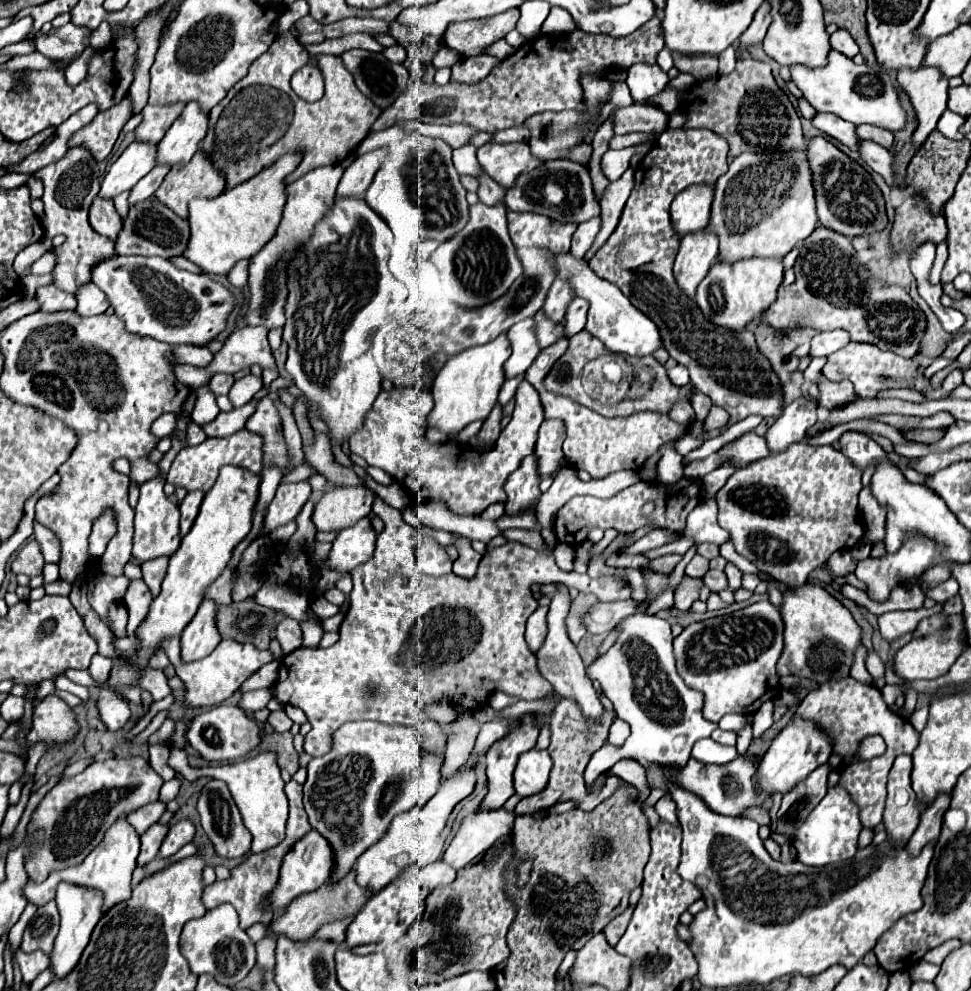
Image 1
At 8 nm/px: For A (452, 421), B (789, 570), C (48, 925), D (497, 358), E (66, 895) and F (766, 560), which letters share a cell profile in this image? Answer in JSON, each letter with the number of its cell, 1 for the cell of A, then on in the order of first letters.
{"A":1,"B":2,"C":3,"D":1,"E":4,"F":2}

